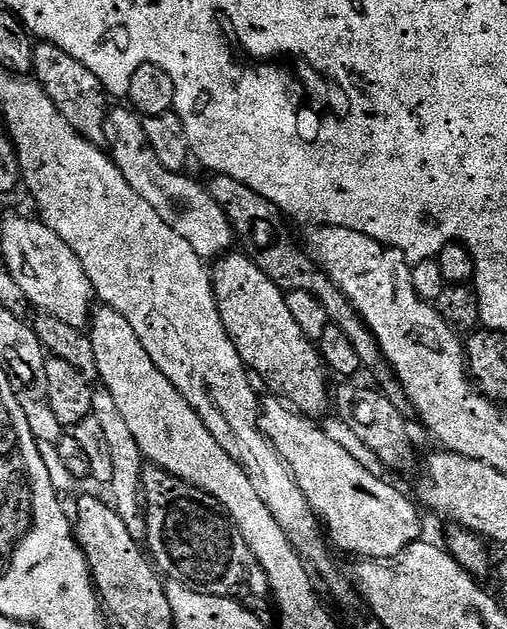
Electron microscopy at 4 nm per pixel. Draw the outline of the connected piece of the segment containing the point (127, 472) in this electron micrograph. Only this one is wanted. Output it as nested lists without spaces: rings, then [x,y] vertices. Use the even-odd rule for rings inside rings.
[[[99,386],[95,388],[93,394],[93,406],[91,415],[97,418],[103,430],[105,430],[106,443],[109,445],[110,457],[113,461],[113,480],[109,485],[110,503],[117,514],[121,514],[121,522],[125,522],[125,527],[129,529],[129,534],[133,538],[143,542],[147,538],[147,513],[143,502],[143,470],[145,461],[141,450],[137,446],[137,438],[133,438],[133,433],[129,430],[129,425],[125,422],[125,417],[121,415],[117,402],[113,402],[113,394],[109,390]]]

